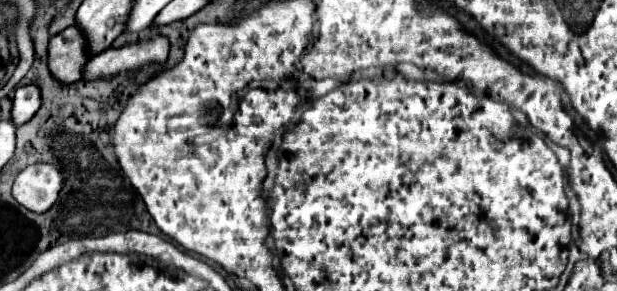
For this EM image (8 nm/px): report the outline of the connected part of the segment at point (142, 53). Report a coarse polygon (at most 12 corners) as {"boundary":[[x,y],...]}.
{"boundary":[[161,33],[89,59],[83,79],[103,79],[149,63],[163,65],[169,39]]}

